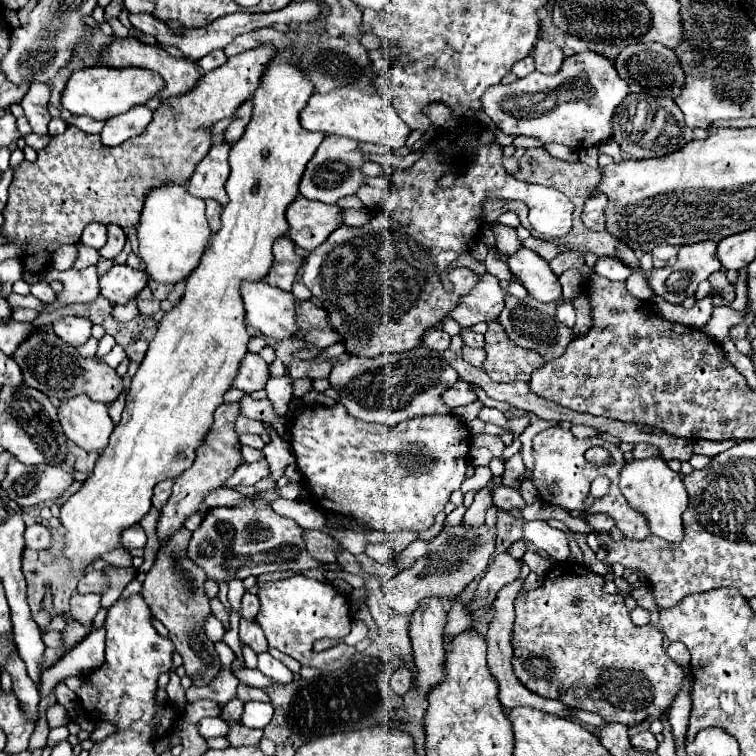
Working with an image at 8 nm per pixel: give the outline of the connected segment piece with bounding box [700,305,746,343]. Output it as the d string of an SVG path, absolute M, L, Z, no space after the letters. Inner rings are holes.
M728 305L714 307L710 321L700 329L706 331L708 335L712 335L714 339L718 339L718 343L722 343L728 337L730 327L742 323L742 317L746 317L742 311L732 311Z

